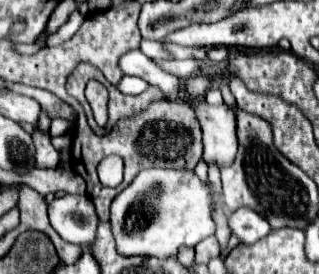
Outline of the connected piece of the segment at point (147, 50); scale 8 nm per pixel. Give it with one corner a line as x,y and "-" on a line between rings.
142,40
142,42
140,42
140,50
142,50
148,58
164,58
164,60
170,60
168,54
162,50
162,42

